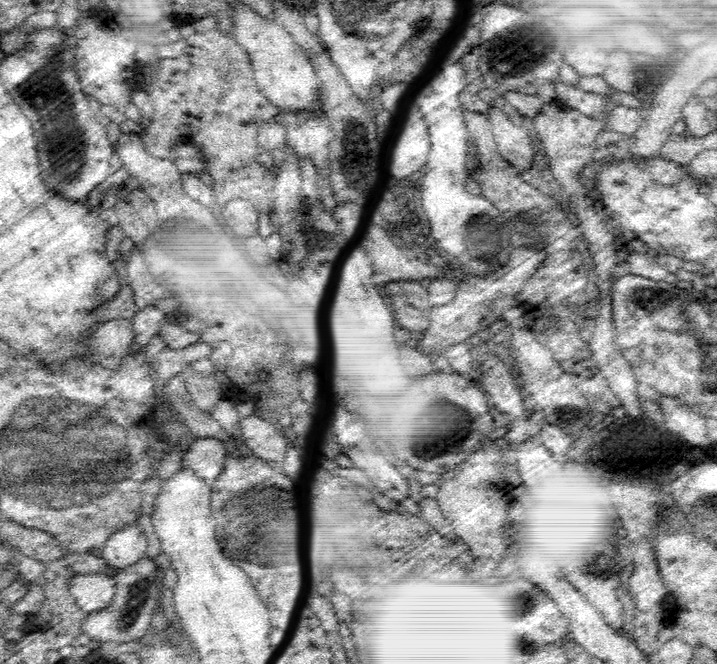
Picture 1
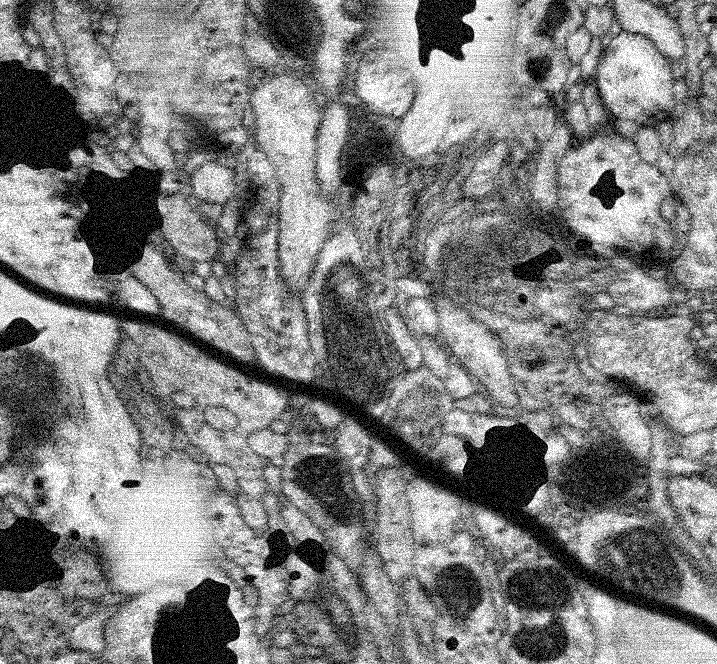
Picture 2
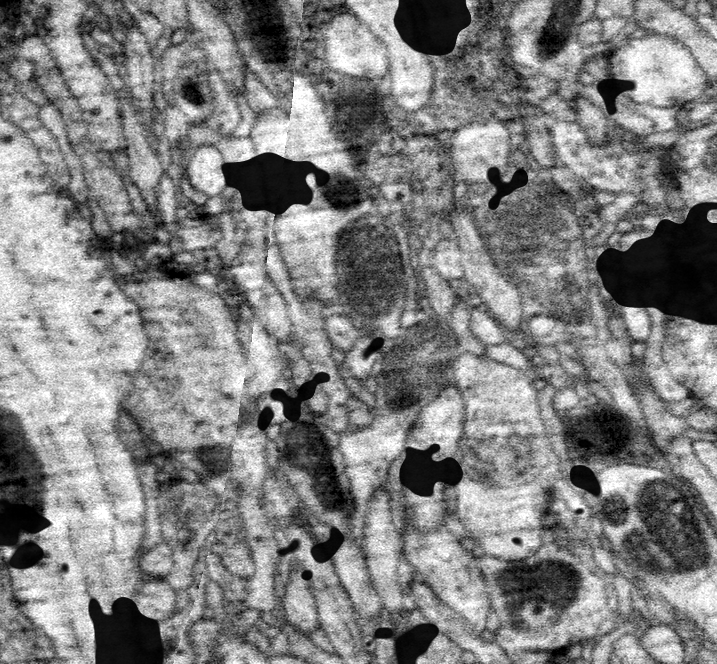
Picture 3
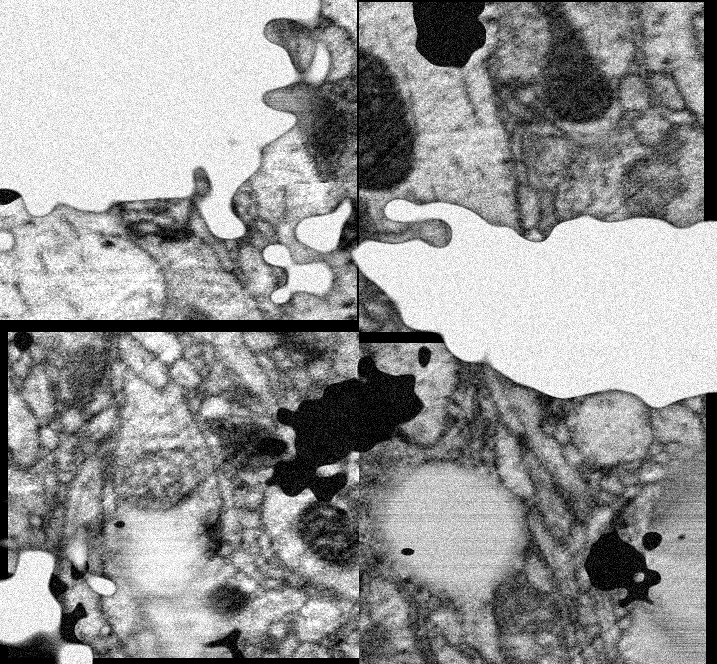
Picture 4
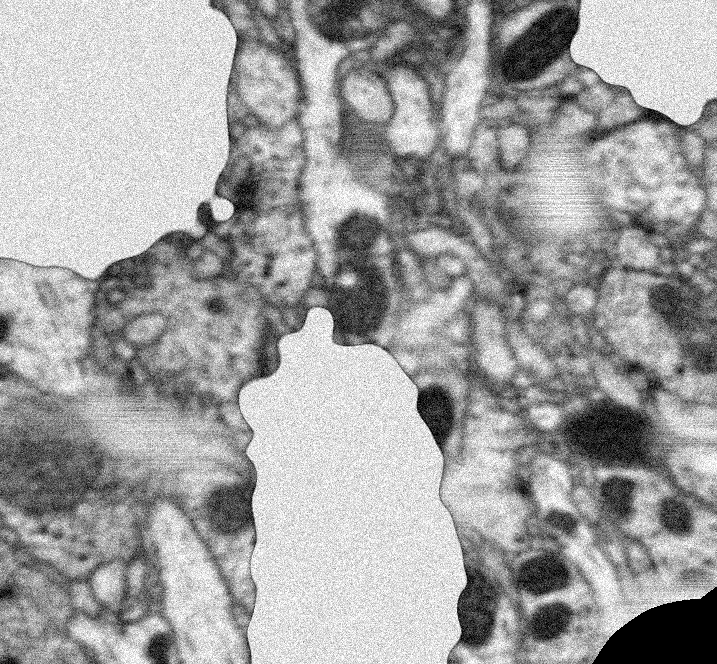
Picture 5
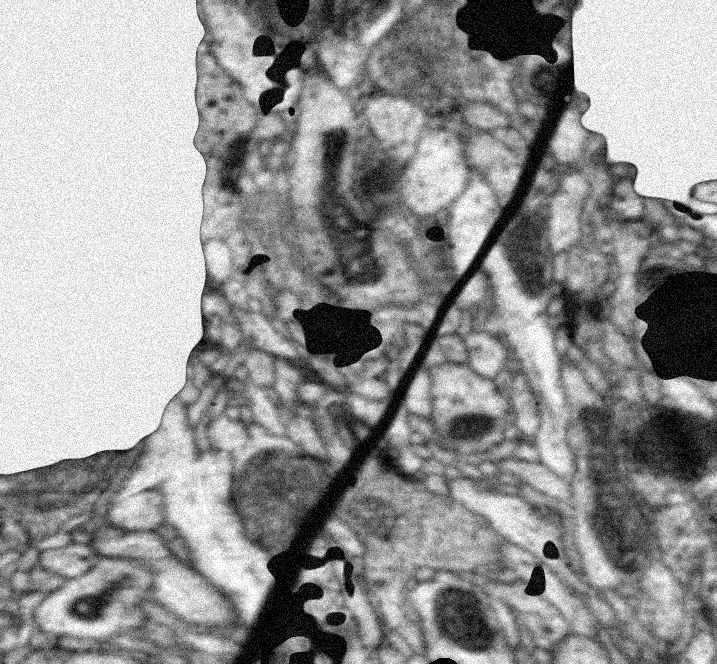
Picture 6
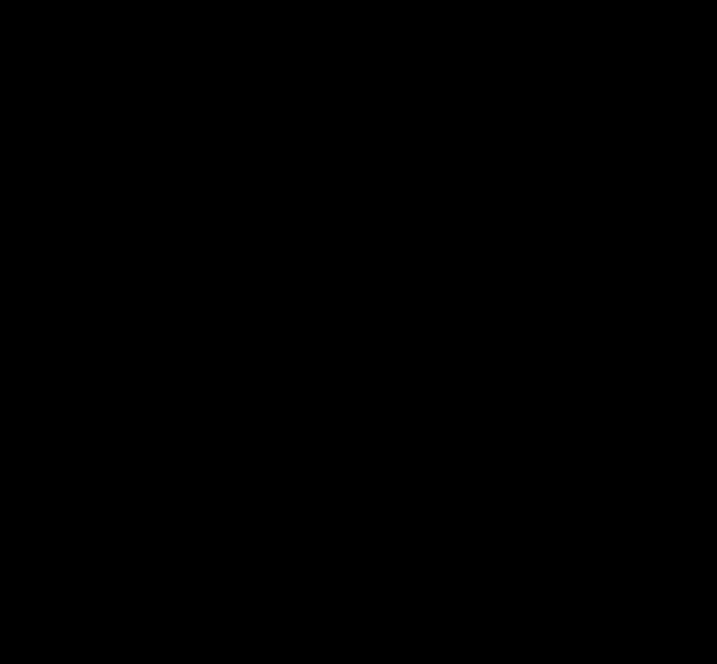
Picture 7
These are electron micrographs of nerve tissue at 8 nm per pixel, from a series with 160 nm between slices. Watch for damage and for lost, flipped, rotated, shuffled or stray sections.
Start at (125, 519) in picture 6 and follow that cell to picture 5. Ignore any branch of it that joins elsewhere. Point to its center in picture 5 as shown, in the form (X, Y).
(109, 583)

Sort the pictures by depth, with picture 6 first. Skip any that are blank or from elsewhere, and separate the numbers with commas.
6, 1, 5, 2, 3, 4

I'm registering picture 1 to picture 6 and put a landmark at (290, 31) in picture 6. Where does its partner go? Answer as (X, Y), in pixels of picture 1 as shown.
(302, 15)

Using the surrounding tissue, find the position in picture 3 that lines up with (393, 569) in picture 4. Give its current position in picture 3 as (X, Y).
(384, 200)

